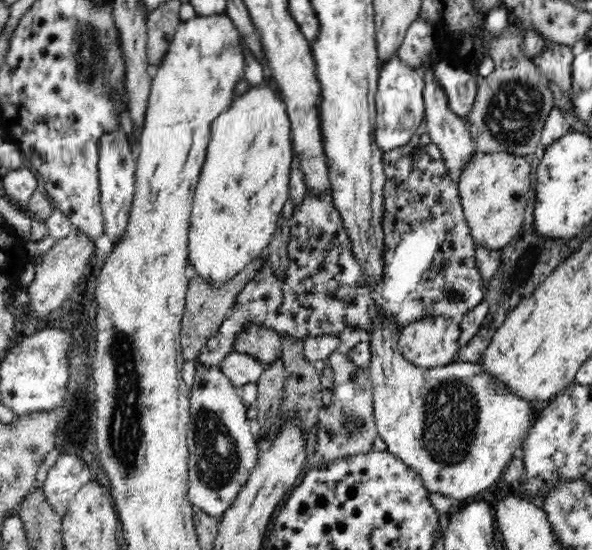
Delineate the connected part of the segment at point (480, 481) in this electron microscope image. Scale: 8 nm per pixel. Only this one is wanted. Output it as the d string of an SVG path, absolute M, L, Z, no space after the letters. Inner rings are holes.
M377 310L374 314L369 313L368 316L372 316L372 322L368 331L365 331L365 338L370 345L370 362L367 365L367 372L369 374L370 386L372 387L372 400L374 403L374 416L375 423L379 431L379 436L383 438L387 444L387 451L394 453L399 460L405 461L406 465L409 465L410 469L415 469L423 478L423 486L428 489L430 493L441 492L453 498L455 500L454 506L467 501L473 501L483 495L488 495L494 486L498 483L499 479L502 479L502 472L505 471L510 462L516 460L515 456L518 456L522 442L529 434L529 431L533 428L534 418L538 414L538 406L531 403L527 398L519 396L517 390L513 390L507 382L499 380L497 376L493 376L481 361L469 362L463 360L455 360L451 364L442 366L433 366L430 368L422 368L416 366L415 363L409 361L409 358L405 357L405 354L399 350L399 337L401 337L401 331L404 328L397 322L397 314L385 314L383 310Z

